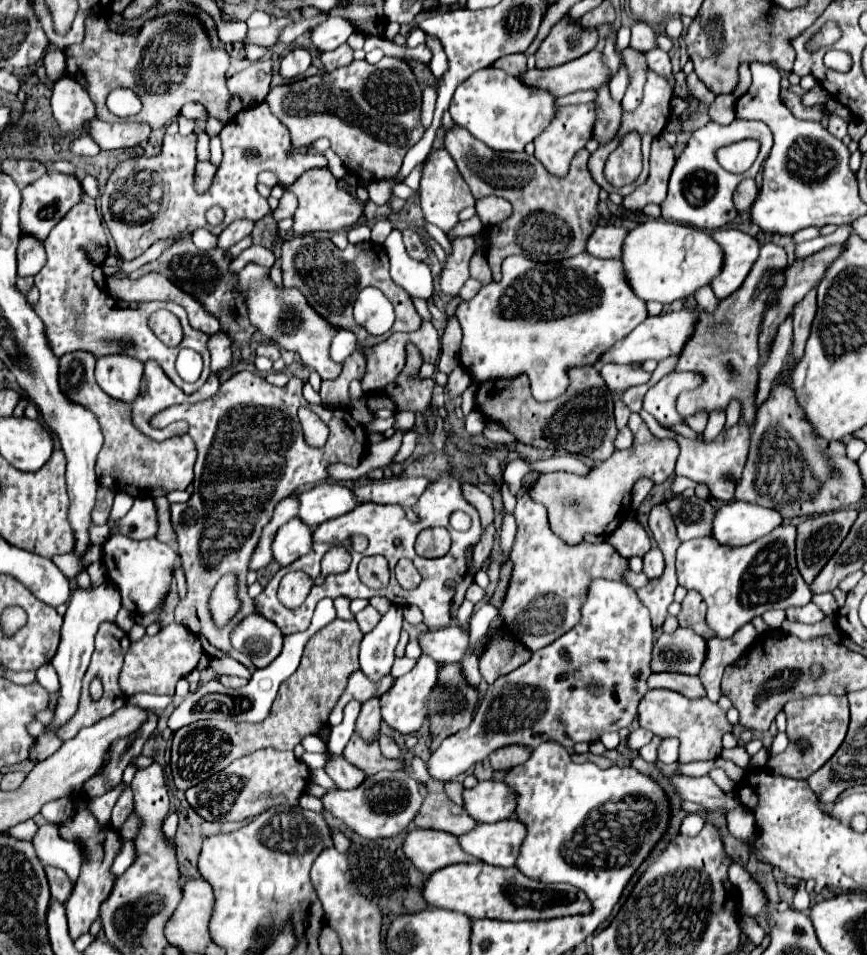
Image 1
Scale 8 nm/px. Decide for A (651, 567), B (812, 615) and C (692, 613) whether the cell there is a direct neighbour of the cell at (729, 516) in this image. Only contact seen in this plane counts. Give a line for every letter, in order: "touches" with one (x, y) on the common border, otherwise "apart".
A: apart
B: apart
C: apart

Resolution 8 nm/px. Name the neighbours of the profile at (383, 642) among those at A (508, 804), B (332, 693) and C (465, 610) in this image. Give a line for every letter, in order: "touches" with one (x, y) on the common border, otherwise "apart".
A: apart
B: touches (358, 651)
C: apart

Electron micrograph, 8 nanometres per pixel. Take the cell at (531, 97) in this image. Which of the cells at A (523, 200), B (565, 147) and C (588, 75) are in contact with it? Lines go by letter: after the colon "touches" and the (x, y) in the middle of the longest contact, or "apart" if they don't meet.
A: touches (485, 143)
B: touches (547, 126)
C: touches (537, 86)

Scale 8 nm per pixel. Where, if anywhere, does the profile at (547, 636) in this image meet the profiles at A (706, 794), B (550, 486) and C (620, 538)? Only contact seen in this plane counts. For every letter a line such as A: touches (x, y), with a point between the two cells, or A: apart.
A: apart
B: touches (548, 523)
C: touches (615, 549)

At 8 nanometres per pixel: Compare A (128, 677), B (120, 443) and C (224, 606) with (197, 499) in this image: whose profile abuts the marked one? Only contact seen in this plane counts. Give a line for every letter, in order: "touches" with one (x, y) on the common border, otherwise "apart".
A: touches (193, 633)
B: touches (196, 458)
C: touches (237, 597)

